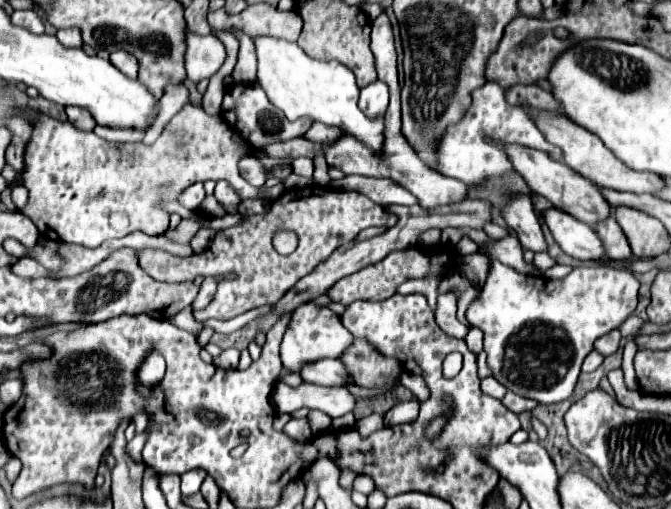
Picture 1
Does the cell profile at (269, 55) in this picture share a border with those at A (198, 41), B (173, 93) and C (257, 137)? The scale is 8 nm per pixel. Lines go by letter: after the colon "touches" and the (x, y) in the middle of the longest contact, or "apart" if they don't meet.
A: apart
B: apart
C: touches (279, 108)

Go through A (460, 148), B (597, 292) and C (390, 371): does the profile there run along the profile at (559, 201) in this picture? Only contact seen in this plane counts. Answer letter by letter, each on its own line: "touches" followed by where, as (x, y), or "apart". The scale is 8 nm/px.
A: touches (533, 148)
B: apart
C: apart

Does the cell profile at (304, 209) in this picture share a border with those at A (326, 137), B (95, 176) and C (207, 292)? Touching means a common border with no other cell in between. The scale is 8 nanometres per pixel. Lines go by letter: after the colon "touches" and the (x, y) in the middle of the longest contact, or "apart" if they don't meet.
A: apart
B: touches (278, 196)
C: touches (214, 294)

